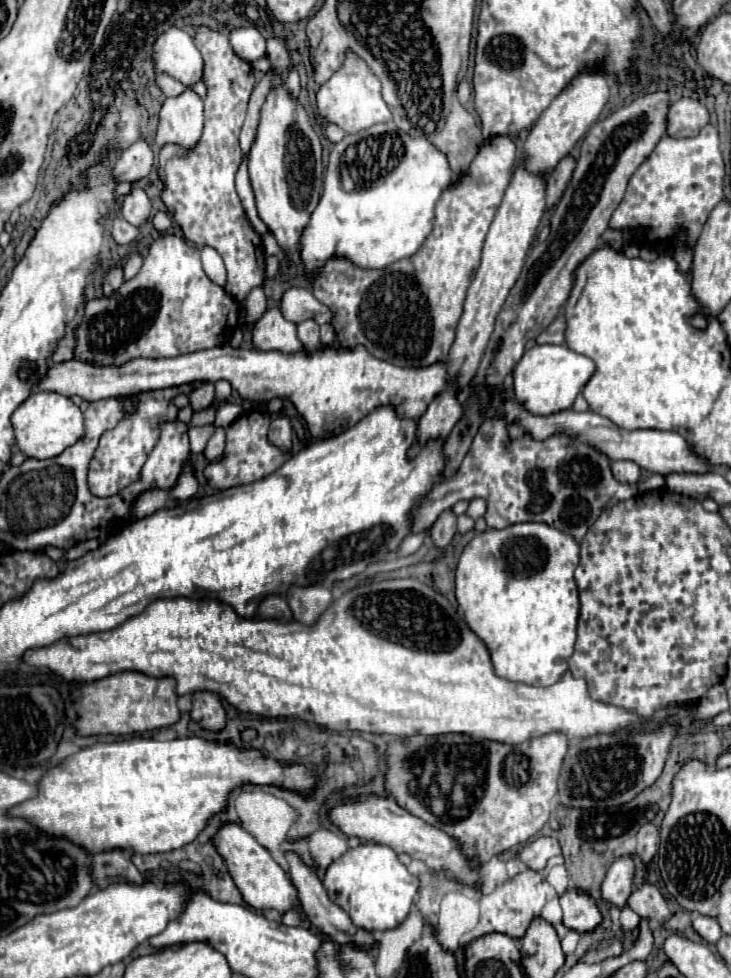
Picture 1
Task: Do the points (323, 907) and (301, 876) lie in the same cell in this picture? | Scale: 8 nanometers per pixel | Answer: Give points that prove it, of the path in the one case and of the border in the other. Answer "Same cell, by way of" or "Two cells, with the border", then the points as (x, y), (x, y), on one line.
Same cell, by way of (308, 895)

